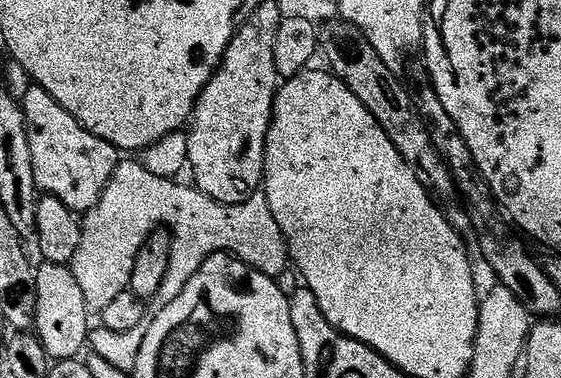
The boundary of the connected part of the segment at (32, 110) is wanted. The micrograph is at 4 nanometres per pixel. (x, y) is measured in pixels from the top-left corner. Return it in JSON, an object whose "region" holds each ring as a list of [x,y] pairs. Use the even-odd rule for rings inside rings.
{"region":[[[29,85],[22,95],[22,105],[24,107],[26,124],[28,125],[30,155],[33,156],[34,180],[36,187],[45,195],[62,200],[73,212],[87,212],[94,209],[102,192],[108,186],[108,181],[114,176],[116,167],[122,161],[121,151],[112,146],[106,140],[94,136],[78,121],[62,104],[50,96],[40,86]]]}

